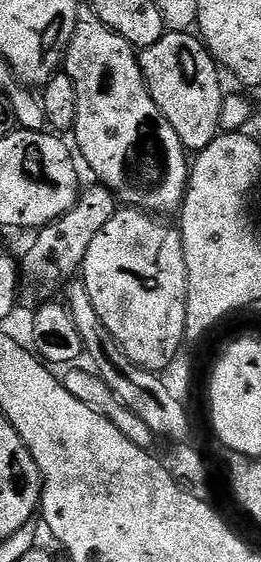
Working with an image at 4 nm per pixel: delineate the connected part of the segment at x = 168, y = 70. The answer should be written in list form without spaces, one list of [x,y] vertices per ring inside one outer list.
[[[165,32],[158,43],[139,50],[138,56],[150,95],[154,103],[158,103],[158,111],[170,119],[170,127],[178,131],[185,150],[205,149],[221,132],[220,116],[226,89],[220,86],[221,70],[204,48],[203,41],[191,32]]]

